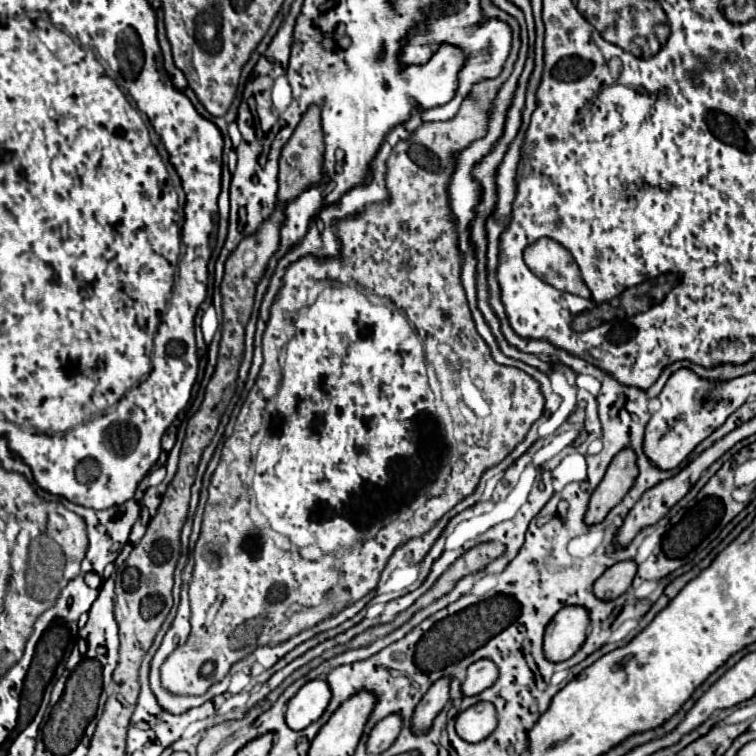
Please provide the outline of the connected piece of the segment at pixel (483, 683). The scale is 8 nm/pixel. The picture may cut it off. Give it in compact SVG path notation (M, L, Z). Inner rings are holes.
M478 660L466 670L466 678L462 682L464 696L476 696L482 690L490 688L498 678L498 668L490 660Z

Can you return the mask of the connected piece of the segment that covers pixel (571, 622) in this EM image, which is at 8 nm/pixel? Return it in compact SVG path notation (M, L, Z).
M562 608L544 632L544 656L548 662L564 662L584 644L588 616L584 608Z

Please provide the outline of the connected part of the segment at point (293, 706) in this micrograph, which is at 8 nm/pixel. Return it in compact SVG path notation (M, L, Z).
M310 680L298 694L288 702L286 724L290 730L304 730L316 722L330 702L330 688L326 680Z

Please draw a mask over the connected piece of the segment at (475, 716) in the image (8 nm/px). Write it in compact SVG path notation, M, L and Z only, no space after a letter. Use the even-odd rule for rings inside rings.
M478 702L468 710L460 712L456 718L456 732L462 740L476 744L486 740L496 728L496 710L490 702Z

